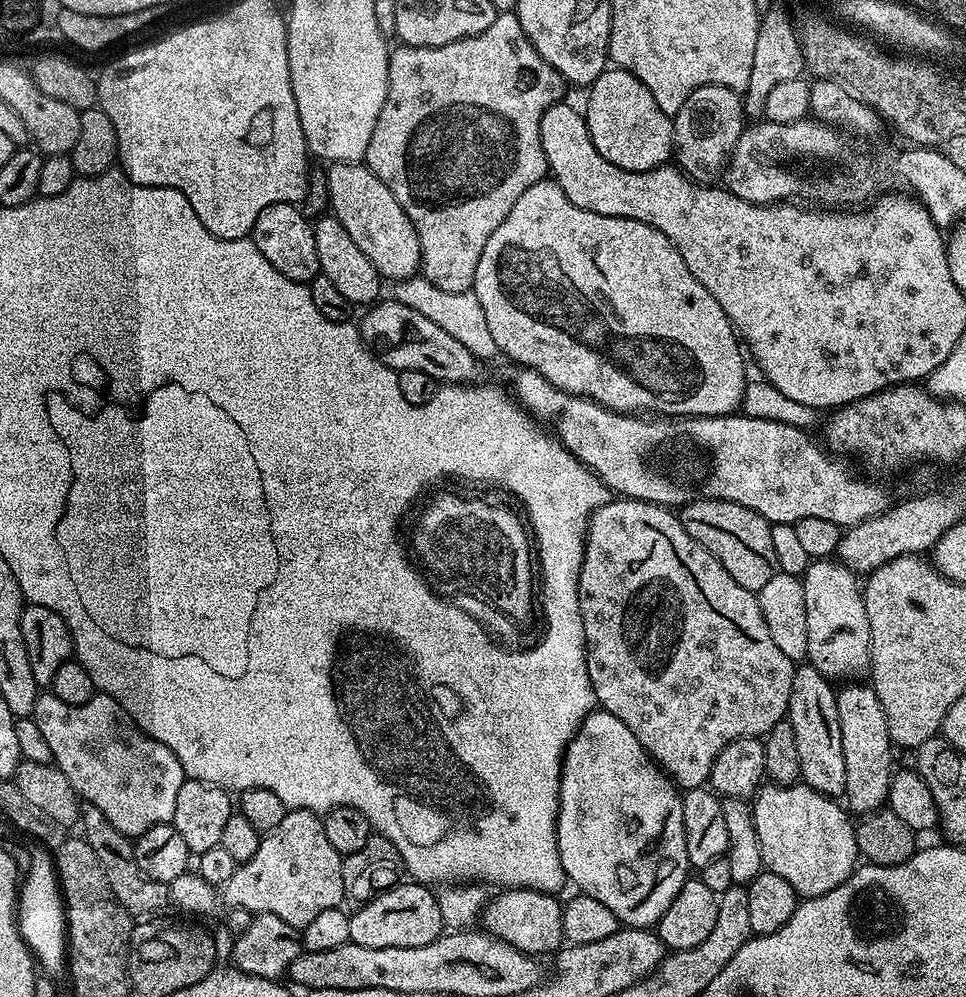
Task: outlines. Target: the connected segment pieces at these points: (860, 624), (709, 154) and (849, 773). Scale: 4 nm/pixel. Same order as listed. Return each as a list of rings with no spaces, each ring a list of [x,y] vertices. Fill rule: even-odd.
[[[836,558],[812,560],[802,577],[806,594],[806,660],[830,682],[860,678],[869,671],[872,659],[872,639],[870,638],[870,618],[866,618],[866,602],[861,581]]]
[[[717,84],[696,87],[672,121],[673,157],[677,167],[697,183],[715,183],[727,167],[728,156],[745,127],[744,103],[739,93]]]
[[[864,682],[845,683],[841,687],[845,688],[836,692],[838,730],[842,730],[842,758],[846,762],[846,808],[857,817],[867,816],[868,813],[885,807],[894,775],[894,745],[886,714],[882,710],[882,702],[878,702],[878,694],[874,689],[867,683],[860,683]]]

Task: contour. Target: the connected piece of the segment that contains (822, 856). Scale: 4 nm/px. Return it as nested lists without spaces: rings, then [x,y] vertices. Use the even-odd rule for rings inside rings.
[[[803,782],[765,783],[751,801],[764,868],[778,874],[778,878],[786,878],[797,897],[826,894],[834,886],[842,886],[858,867],[856,824],[836,804],[839,803],[833,797],[824,796]]]

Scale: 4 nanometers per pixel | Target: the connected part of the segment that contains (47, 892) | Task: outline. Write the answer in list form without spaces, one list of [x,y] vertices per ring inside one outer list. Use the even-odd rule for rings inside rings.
[[[34,848],[30,852],[28,870],[22,878],[17,895],[17,924],[20,936],[28,944],[33,959],[52,980],[62,979],[62,936],[67,931],[64,907],[58,904],[59,881],[55,873],[55,861],[50,852]]]

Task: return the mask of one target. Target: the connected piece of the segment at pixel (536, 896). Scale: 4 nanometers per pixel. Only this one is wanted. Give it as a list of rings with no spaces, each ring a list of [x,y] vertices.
[[[509,887],[507,890],[501,891],[504,892],[501,896],[493,895],[491,899],[489,899],[488,903],[485,904],[484,910],[482,913],[482,928],[483,931],[487,932],[490,936],[499,936],[502,942],[506,942],[510,946],[514,946],[518,950],[522,950],[523,952],[528,953],[529,956],[535,956],[537,958],[544,958],[544,955],[549,952],[549,954],[555,954],[560,951],[562,945],[565,943],[564,939],[564,927],[562,926],[562,914],[564,913],[564,909],[562,907],[561,901],[556,901],[557,897],[553,895],[551,892],[539,892],[538,890],[534,890],[533,888],[511,888]]]

